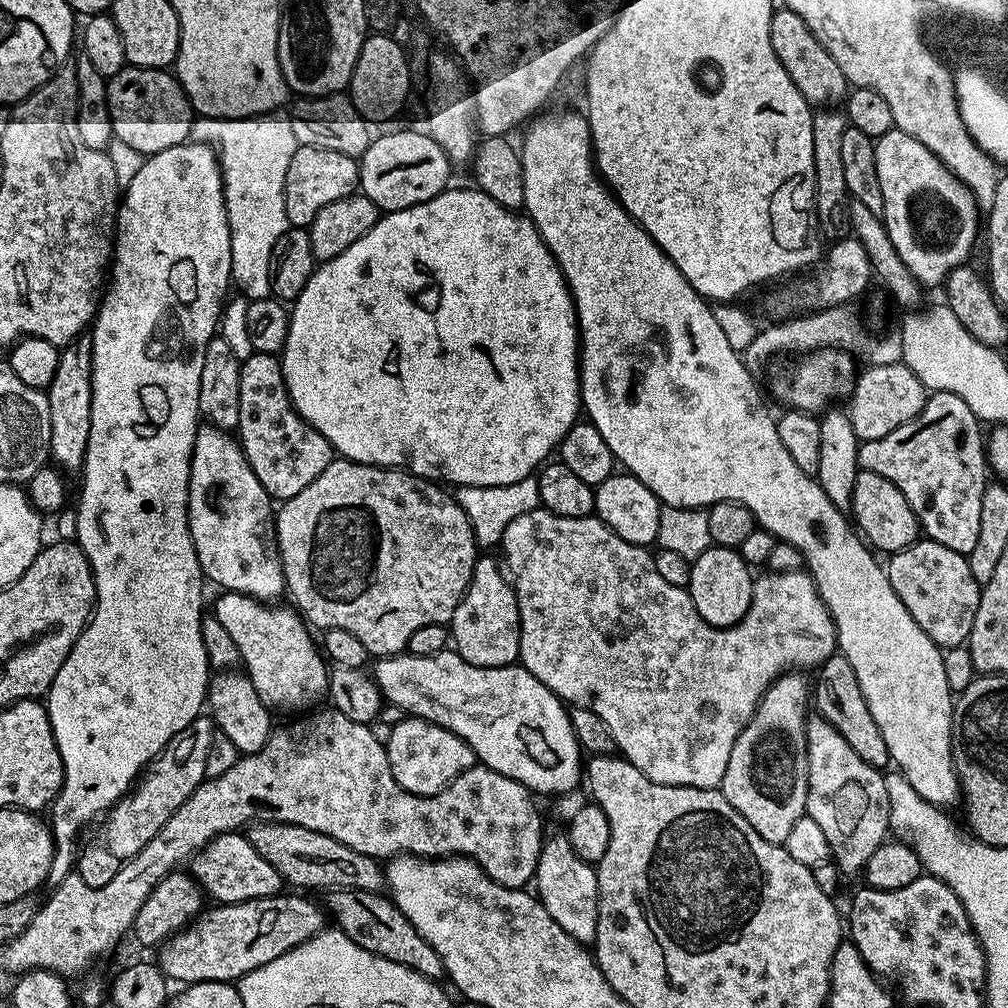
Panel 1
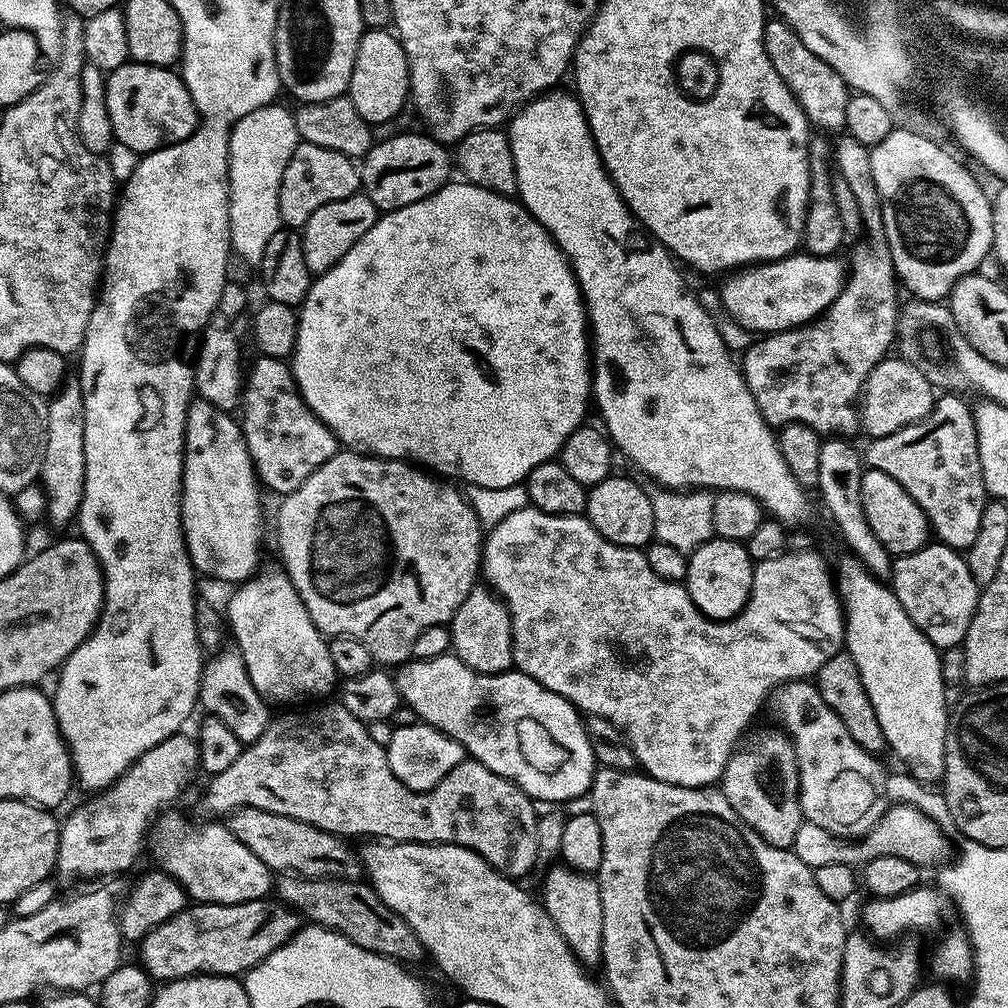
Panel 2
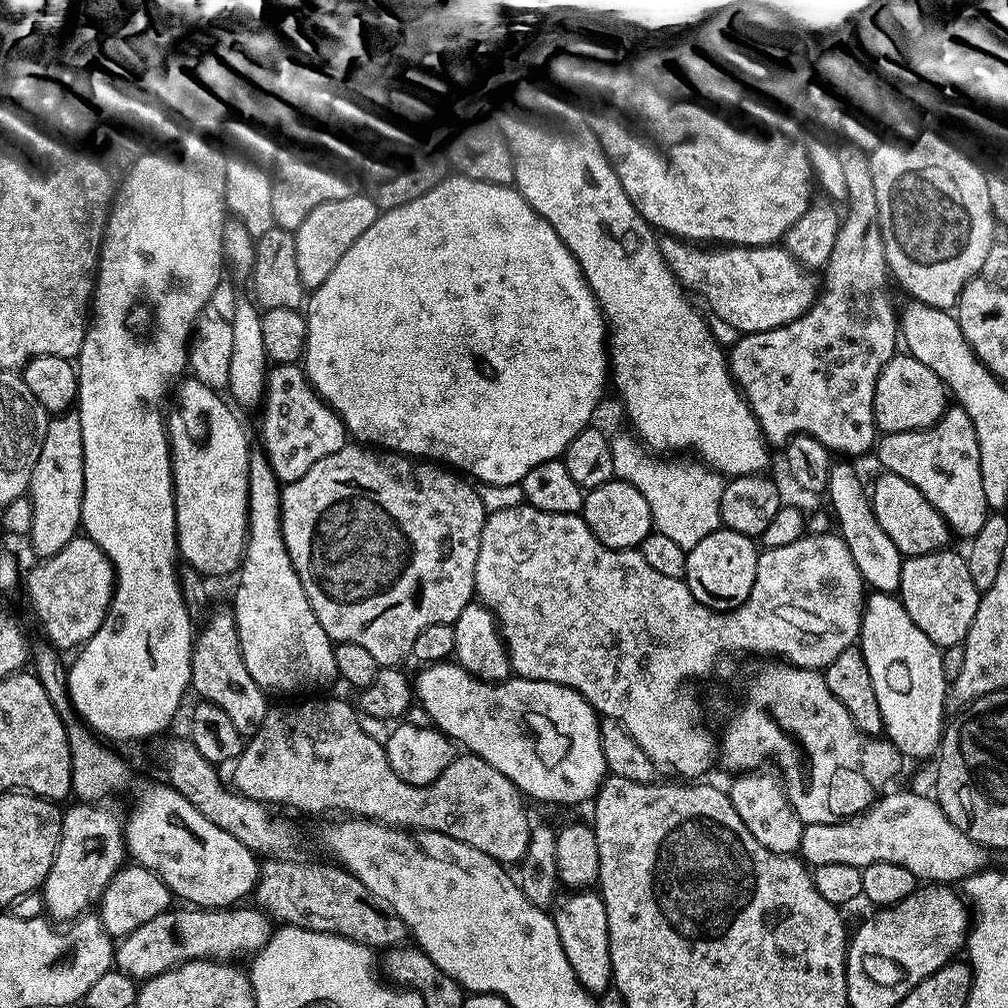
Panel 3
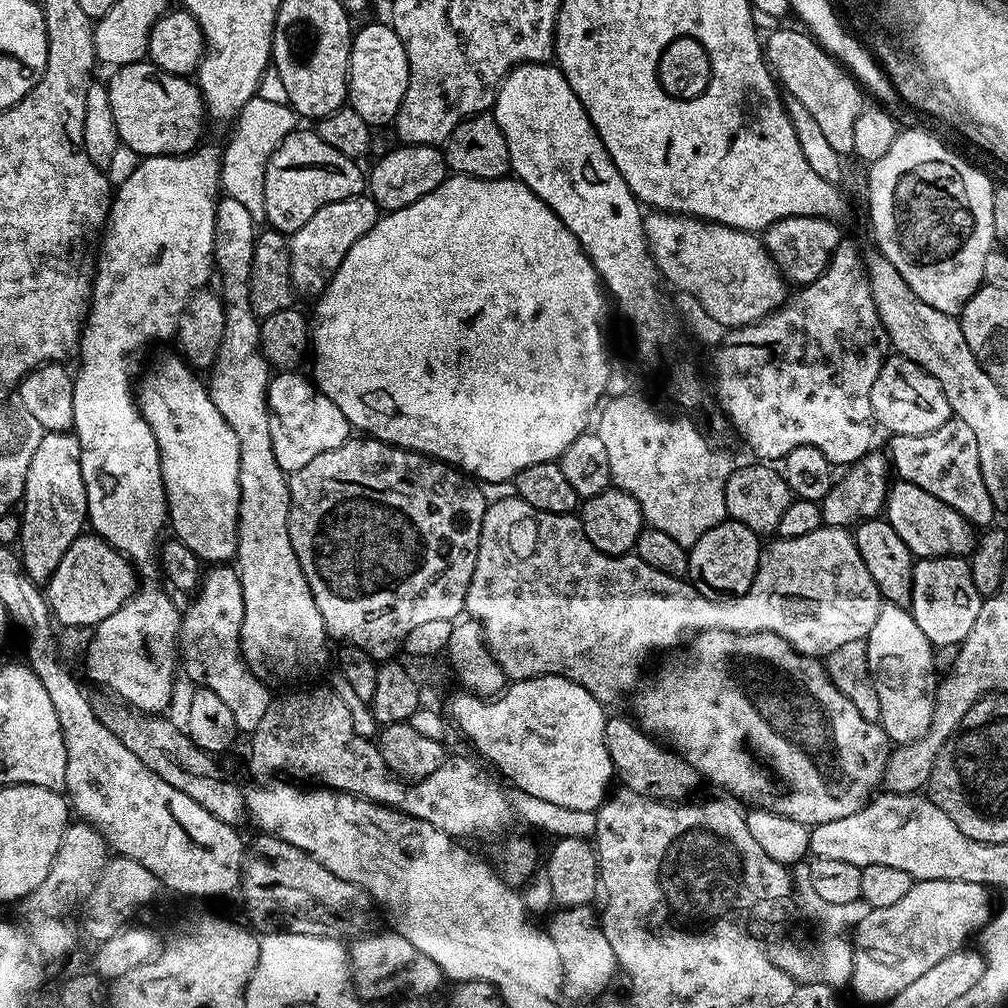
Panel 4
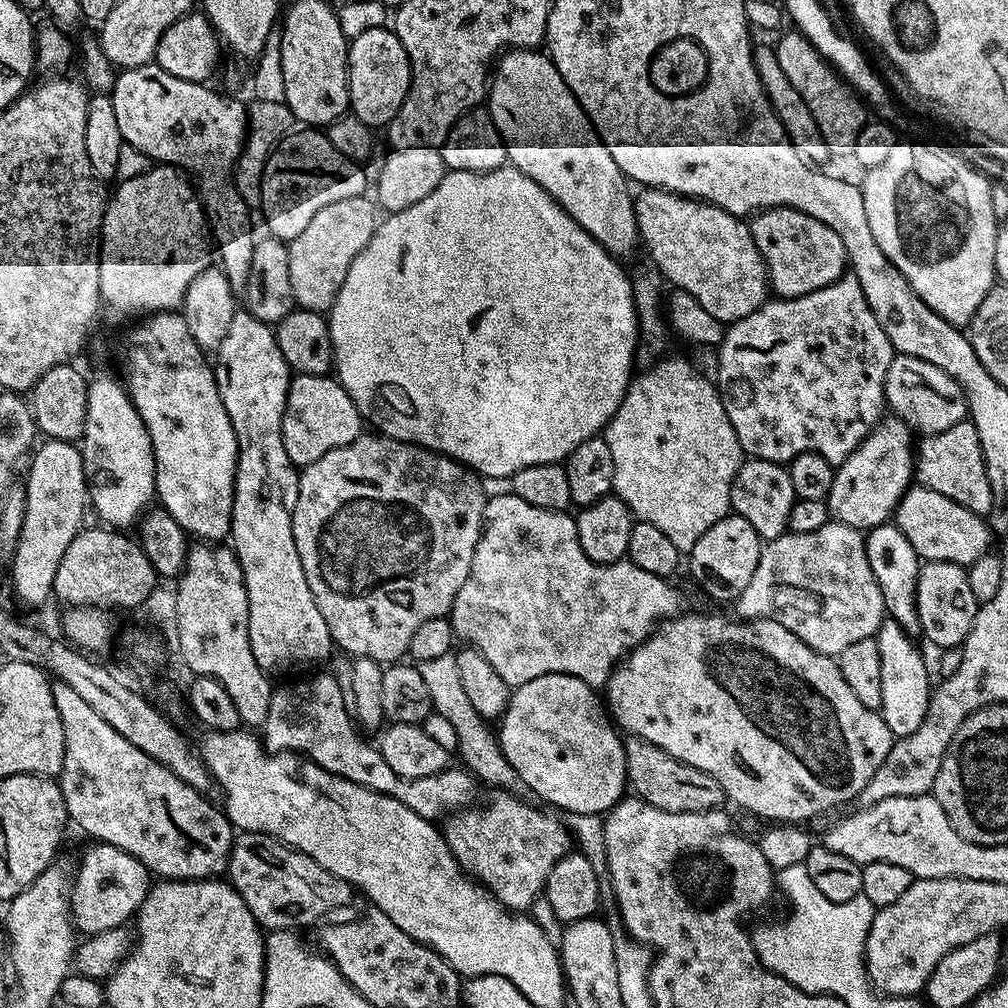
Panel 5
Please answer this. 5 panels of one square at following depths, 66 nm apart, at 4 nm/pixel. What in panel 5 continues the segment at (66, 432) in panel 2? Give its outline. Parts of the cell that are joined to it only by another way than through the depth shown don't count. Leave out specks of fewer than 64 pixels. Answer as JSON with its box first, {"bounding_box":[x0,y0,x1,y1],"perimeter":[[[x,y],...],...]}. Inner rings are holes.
{"bounding_box":[11,439,90,608],"perimeter":[[[45,439],[43,443],[30,456],[32,465],[28,468],[28,481],[22,484],[22,530],[11,549],[12,588],[28,608],[40,608],[48,599],[53,599],[52,587],[62,554],[66,554],[70,542],[74,542],[76,535],[85,527],[84,511],[90,508],[84,456],[79,447],[70,440]]]}

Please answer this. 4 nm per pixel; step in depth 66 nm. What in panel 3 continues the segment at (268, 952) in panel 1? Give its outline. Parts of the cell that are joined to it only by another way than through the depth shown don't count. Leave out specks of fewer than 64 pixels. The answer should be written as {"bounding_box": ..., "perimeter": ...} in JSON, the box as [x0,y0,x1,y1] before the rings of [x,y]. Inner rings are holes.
{"bounding_box":[115,906,274,982],"perimeter":[[[259,906],[244,907],[173,907],[158,914],[158,918],[150,918],[150,922],[138,926],[134,934],[123,937],[115,945],[115,967],[133,980],[143,982],[158,974],[166,974],[180,964],[189,964],[191,960],[236,962],[239,961],[239,956],[251,957],[267,946],[274,931],[274,921]]]}

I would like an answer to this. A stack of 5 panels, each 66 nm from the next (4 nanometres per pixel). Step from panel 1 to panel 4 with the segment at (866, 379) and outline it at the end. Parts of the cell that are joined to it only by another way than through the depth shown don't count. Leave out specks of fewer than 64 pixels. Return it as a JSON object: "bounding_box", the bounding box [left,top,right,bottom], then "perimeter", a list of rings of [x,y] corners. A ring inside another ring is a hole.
{"bounding_box":[872,354,954,436],"perimeter":[[[899,354],[889,355],[878,374],[878,382],[872,391],[872,413],[876,416],[877,425],[892,436],[930,434],[930,430],[938,430],[938,426],[954,416],[938,378]]]}

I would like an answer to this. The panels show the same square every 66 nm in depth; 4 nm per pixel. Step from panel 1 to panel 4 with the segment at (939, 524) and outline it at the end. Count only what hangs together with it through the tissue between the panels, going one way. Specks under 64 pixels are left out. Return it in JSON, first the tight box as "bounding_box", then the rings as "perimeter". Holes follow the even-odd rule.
{"bounding_box":[890,418,993,526],"perimeter":[[[953,418],[938,426],[938,430],[930,430],[930,434],[892,436],[890,442],[890,464],[899,479],[922,486],[926,494],[934,494],[934,498],[938,498],[938,502],[946,502],[950,510],[958,510],[958,514],[973,526],[993,523],[990,490],[986,490],[982,466],[978,462],[978,441],[973,428],[966,422]]]}

